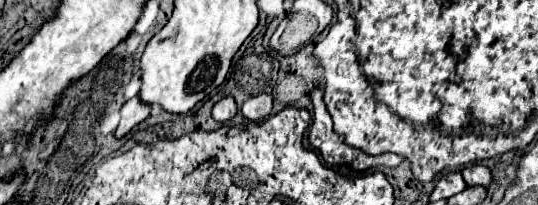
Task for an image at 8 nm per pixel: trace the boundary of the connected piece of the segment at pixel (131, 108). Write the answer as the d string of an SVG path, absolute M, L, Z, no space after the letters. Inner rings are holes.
M134 96L132 100L128 100L124 106L122 106L122 118L120 118L120 124L114 132L116 138L124 138L136 124L140 124L142 120L146 120L150 116L150 106L148 104L142 104L138 100L138 96Z

